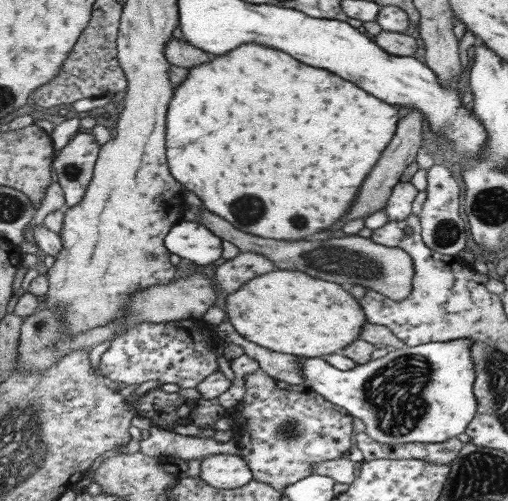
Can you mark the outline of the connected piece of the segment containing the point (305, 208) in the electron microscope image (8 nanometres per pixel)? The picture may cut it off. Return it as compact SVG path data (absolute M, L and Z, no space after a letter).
M249 42L246 46L240 46L240 50L232 50L232 54L228 54L224 58L215 56L214 60L206 64L190 68L186 79L176 87L175 98L169 106L167 159L172 176L178 182L182 182L190 192L196 192L208 210L226 218L236 228L262 238L310 240L322 235L333 224L343 220L349 213L348 210L352 208L364 180L374 170L374 166L378 164L378 160L382 158L385 150L396 136L396 122L398 122L396 106L376 98L376 95L368 94L366 90L358 88L350 80L342 78L338 74L332 74L330 70L310 66L305 62L298 62L298 60L283 50L272 50L266 46L258 46L255 42Z

